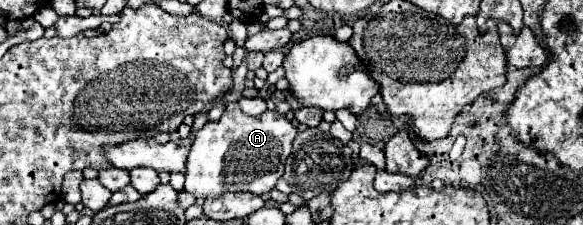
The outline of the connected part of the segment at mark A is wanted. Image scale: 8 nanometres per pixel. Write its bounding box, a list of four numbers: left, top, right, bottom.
[184,103,298,197]

